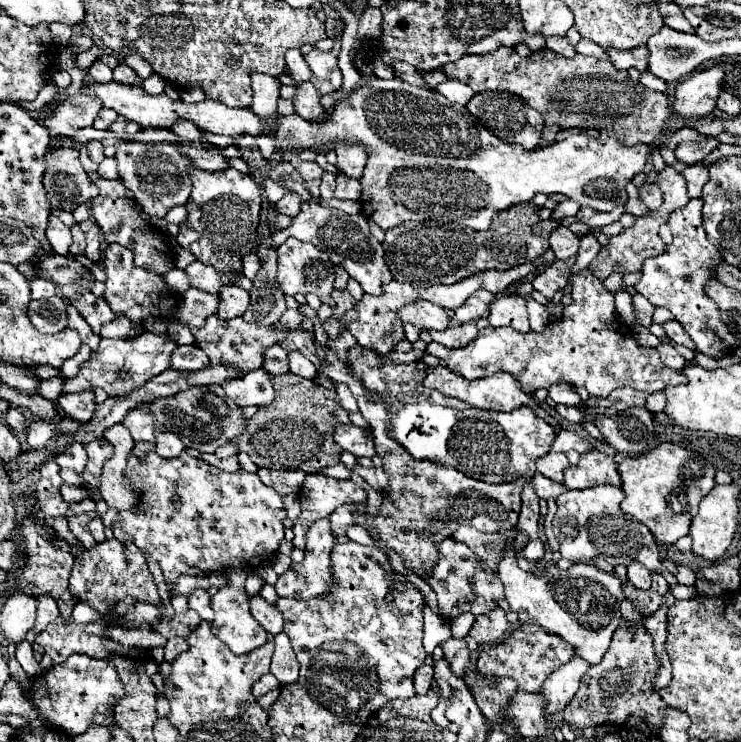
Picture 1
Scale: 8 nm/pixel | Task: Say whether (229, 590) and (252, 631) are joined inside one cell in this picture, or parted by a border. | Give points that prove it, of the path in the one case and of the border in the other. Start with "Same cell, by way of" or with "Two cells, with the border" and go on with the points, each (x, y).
Same cell, by way of (225, 605)

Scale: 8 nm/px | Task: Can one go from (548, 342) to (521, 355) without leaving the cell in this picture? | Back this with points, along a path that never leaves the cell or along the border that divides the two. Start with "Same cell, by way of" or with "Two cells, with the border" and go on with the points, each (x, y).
Same cell, by way of (532, 338)

